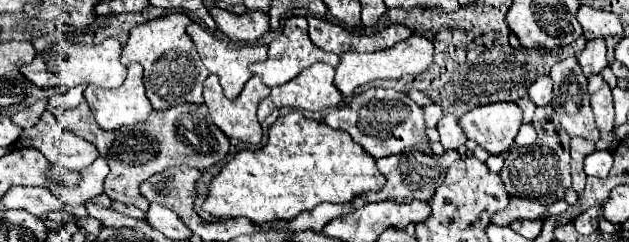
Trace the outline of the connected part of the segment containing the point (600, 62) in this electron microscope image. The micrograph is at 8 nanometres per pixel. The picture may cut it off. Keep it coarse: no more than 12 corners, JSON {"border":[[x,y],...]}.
{"border":[[588,40],[578,62],[586,76],[606,64],[606,42]]}

